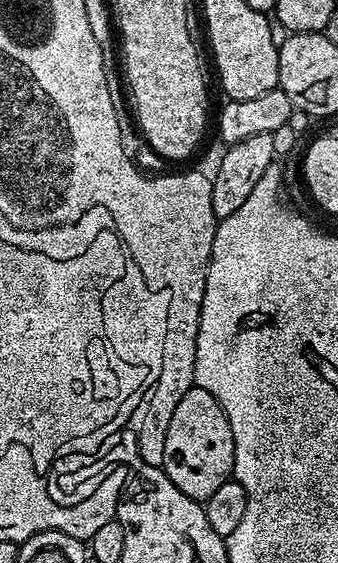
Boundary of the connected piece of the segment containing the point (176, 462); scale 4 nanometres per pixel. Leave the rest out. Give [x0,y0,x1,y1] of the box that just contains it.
[162,385,236,503]

